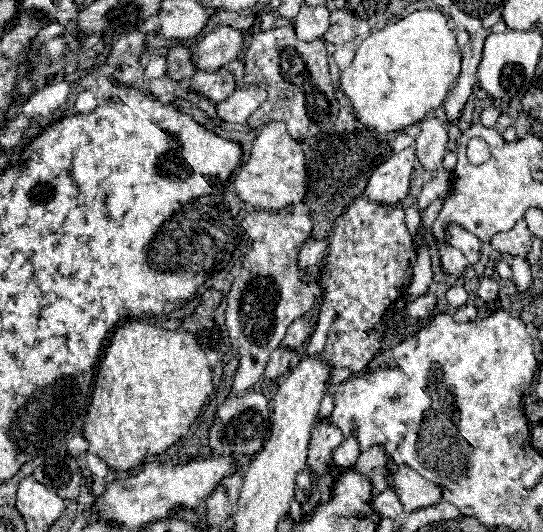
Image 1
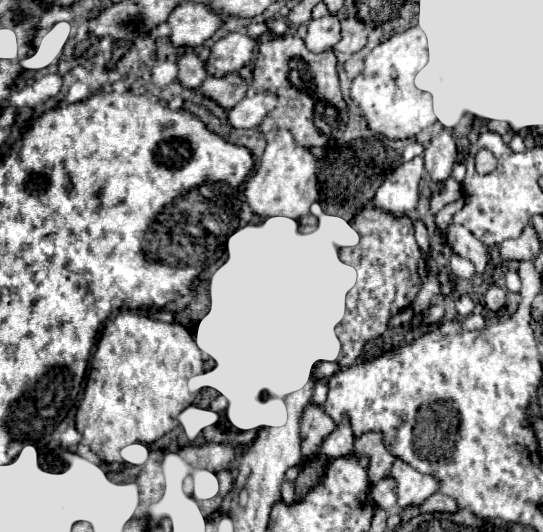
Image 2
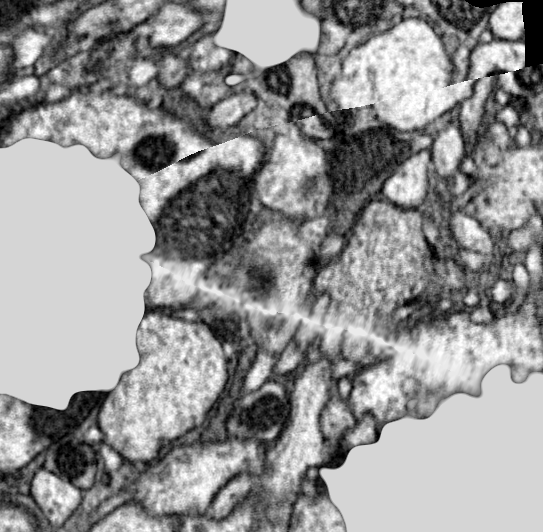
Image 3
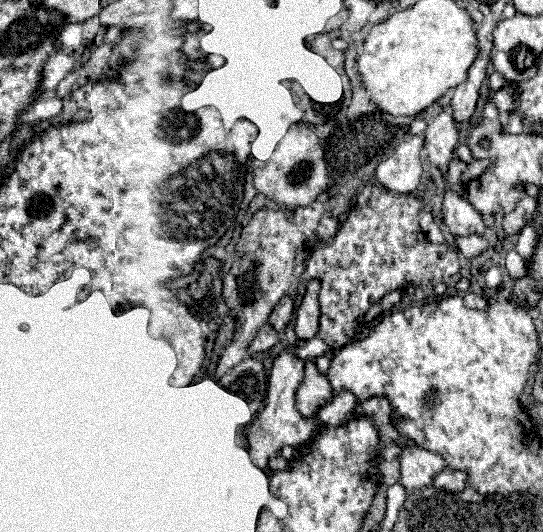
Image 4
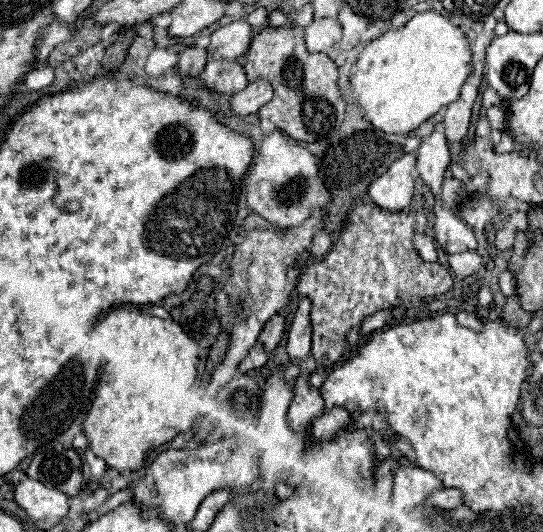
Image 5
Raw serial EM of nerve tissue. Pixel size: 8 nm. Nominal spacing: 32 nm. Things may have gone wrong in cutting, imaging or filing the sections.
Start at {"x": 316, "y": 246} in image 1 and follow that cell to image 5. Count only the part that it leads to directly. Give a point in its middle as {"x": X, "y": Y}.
{"x": 323, "y": 242}

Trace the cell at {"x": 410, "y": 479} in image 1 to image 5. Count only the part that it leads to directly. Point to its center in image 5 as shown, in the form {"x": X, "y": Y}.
{"x": 413, "y": 488}

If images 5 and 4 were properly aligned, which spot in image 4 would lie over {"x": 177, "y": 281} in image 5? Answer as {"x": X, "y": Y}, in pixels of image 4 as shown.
{"x": 184, "y": 263}

